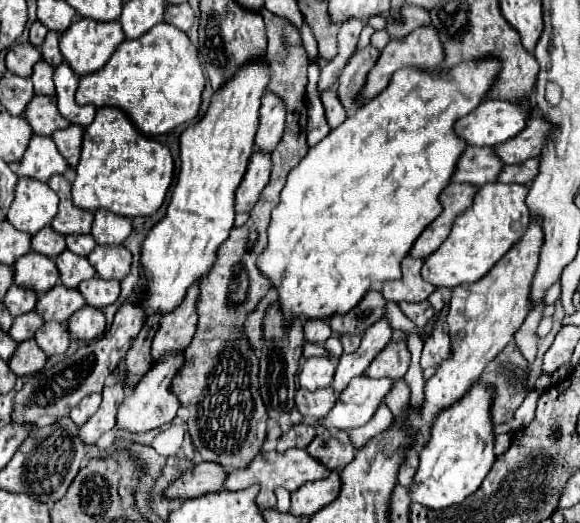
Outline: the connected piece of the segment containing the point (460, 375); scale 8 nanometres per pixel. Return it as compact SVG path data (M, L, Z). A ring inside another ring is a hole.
M530 221L524 237L520 237L520 243L516 243L516 247L512 247L512 251L508 251L508 255L504 255L504 259L500 259L500 263L496 263L496 267L492 267L484 279L456 287L452 291L448 305L450 311L446 317L448 335L452 339L452 357L442 361L436 375L426 381L424 407L420 411L410 411L410 425L414 427L416 435L418 431L424 435L424 441L430 437L430 425L434 423L434 417L468 393L470 385L480 377L482 369L512 341L514 333L530 313L528 293L538 267L542 237L540 223Z

